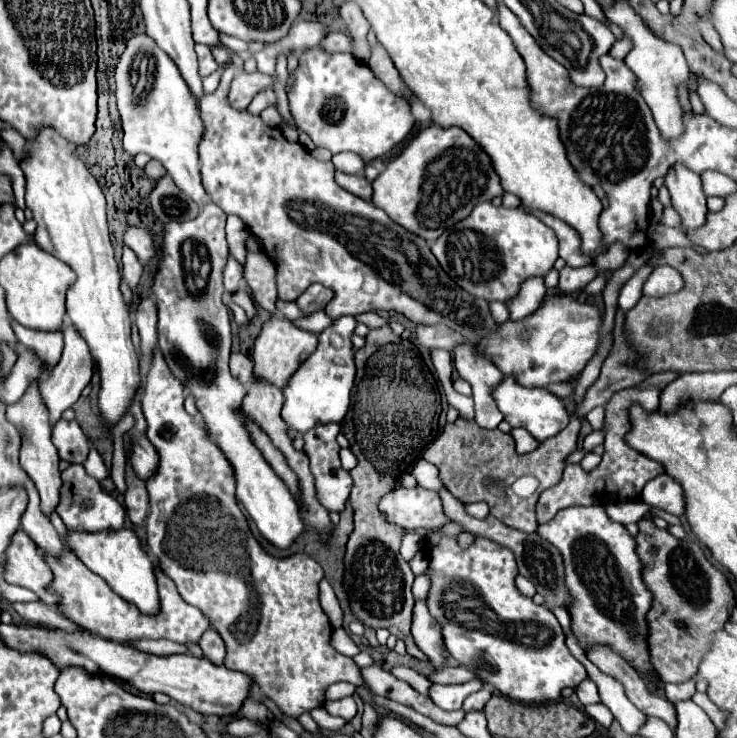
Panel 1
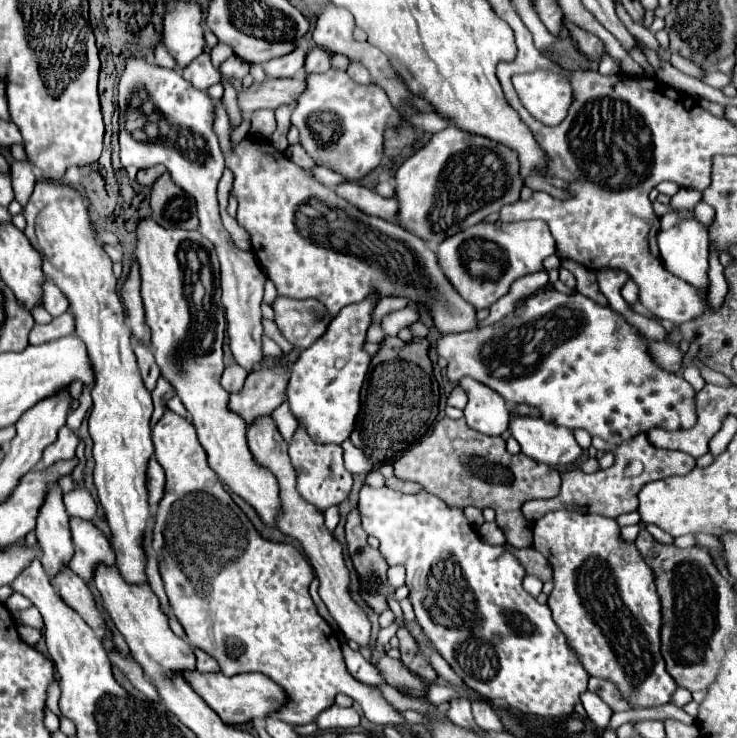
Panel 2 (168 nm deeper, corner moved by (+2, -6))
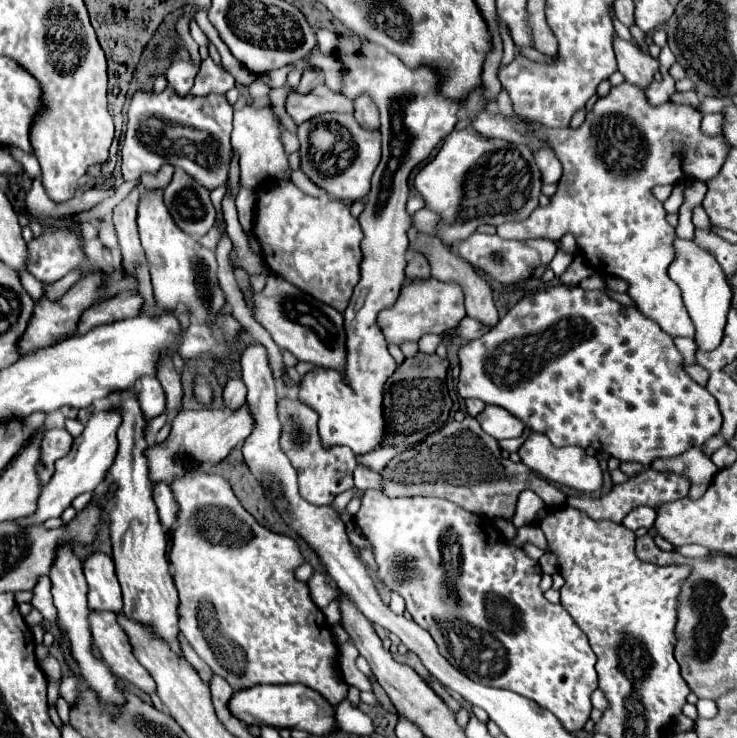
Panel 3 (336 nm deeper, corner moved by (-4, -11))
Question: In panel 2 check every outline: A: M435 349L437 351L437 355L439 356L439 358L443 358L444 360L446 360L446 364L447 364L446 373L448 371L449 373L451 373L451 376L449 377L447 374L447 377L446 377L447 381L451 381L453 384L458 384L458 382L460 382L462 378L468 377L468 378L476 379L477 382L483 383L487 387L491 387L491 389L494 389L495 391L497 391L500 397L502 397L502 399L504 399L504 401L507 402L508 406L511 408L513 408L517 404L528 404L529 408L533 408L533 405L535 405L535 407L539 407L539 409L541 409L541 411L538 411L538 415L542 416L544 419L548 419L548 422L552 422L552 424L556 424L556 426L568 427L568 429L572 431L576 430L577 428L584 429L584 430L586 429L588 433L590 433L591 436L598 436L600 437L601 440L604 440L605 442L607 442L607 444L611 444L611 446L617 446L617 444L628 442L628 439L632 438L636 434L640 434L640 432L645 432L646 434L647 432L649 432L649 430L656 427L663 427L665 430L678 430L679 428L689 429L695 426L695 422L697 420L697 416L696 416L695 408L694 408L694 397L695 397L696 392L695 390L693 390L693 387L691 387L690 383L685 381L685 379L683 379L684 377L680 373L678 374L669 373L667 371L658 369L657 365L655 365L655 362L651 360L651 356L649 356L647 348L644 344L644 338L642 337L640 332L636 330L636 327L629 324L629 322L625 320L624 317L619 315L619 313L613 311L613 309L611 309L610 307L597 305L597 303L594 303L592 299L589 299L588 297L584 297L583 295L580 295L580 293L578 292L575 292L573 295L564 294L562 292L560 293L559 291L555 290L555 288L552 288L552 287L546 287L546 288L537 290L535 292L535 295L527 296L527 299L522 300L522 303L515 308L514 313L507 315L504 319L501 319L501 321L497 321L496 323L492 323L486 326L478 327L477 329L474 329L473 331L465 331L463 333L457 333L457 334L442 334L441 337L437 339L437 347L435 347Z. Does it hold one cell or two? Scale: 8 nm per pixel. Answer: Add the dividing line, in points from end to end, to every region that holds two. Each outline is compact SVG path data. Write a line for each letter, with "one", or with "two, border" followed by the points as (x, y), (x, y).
A: one

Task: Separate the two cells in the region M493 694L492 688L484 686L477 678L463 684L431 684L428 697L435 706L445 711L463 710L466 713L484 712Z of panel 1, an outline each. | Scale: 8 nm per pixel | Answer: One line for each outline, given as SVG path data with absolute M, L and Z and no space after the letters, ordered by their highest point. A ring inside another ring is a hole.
M477 678L463 684L431 684L428 697L432 699L435 706L445 711L454 712L462 710L465 698L482 687L484 684Z
M484 686L479 691L471 693L465 698L463 702L462 710L466 713L470 712L484 712L484 707L487 705L489 699L491 699L493 694L492 688L489 686Z

